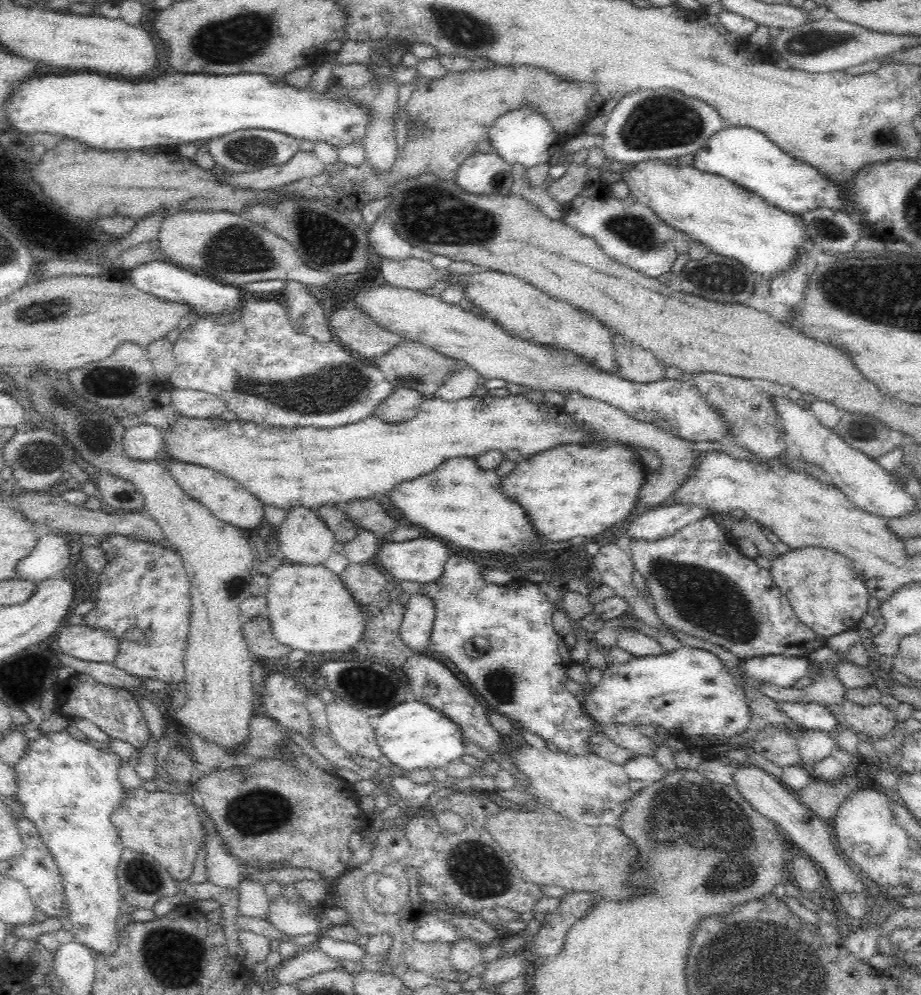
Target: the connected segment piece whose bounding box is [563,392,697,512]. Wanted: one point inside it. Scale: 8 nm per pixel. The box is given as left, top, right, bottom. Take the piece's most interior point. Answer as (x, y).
(678, 457)

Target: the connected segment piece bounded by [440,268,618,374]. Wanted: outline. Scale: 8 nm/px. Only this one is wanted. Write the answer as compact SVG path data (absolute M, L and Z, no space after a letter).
M480 268L468 274L456 274L446 269L441 271L440 281L448 285L462 285L464 298L481 308L483 315L496 321L508 335L575 352L580 358L610 374L618 370L611 332L590 312L552 298L535 286L500 271Z

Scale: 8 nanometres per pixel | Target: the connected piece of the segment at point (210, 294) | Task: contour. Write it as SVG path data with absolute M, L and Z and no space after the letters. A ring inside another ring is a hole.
M161 256L153 261L140 263L126 272L128 278L132 281L132 285L142 292L172 302L187 304L191 306L194 314L200 316L202 314L226 314L226 312L232 312L236 308L240 310L238 306L242 304L242 300L246 299L239 288L216 281L214 278L196 273L191 269L182 268Z

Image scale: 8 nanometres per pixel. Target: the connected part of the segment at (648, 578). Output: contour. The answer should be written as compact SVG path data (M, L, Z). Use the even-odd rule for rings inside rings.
M712 514L688 524L674 536L660 541L630 539L629 546L634 569L641 577L640 584L652 599L660 620L670 628L718 644L743 660L772 654L806 658L816 648L824 646L825 638L816 635L796 617L786 596L774 585L770 572L758 568L754 559L742 555L735 539L723 532Z

